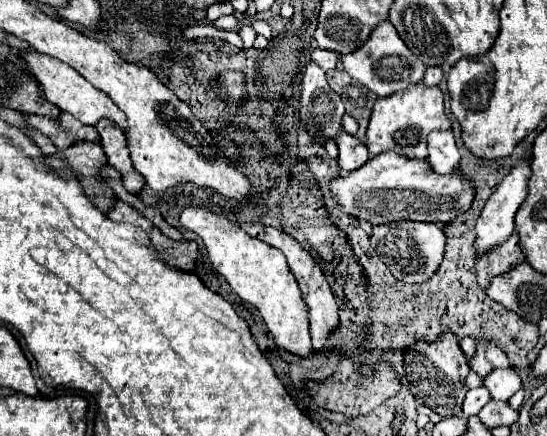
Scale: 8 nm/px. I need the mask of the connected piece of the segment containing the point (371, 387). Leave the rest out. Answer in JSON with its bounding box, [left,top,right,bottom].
[305,353,401,417]

